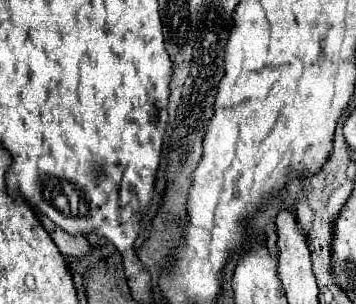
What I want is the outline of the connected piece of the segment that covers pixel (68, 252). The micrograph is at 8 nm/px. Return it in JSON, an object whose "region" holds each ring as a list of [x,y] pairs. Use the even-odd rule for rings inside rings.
{"region":[[[55,227],[49,235],[51,235],[53,243],[59,247],[61,255],[67,257],[69,261],[77,259],[77,257],[81,257],[81,255],[85,255],[85,253],[91,251],[89,241],[83,235],[71,235],[71,233],[63,231],[61,227]]]}

